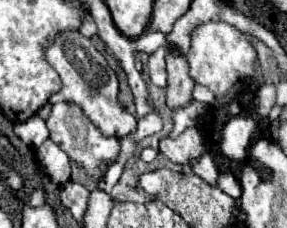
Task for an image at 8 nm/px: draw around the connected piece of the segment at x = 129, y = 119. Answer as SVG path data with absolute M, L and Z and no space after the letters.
M66 32L64 36L54 38L54 44L46 50L46 60L62 78L62 90L50 98L50 102L70 100L82 108L82 112L98 126L98 130L106 136L114 136L122 140L124 136L136 132L136 116L126 112L122 104L118 104L118 78L110 70L106 58L92 46L88 38L80 32Z

